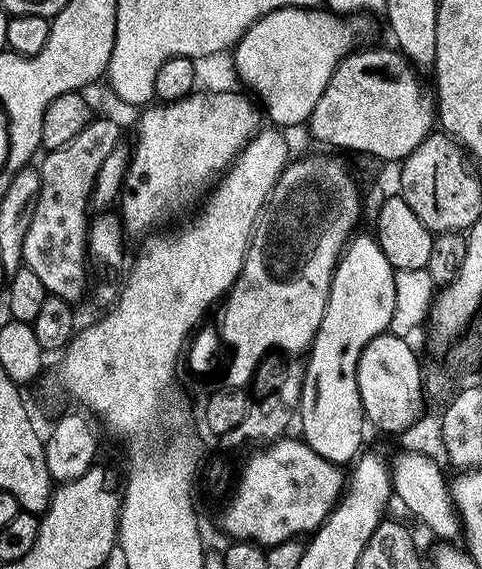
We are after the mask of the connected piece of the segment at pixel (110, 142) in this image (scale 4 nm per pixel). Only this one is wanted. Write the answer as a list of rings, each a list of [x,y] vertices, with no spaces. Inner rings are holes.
[[[93,118],[66,146],[49,151],[48,156],[38,164],[40,173],[40,196],[36,200],[34,218],[30,218],[30,230],[26,230],[26,242],[22,242],[23,267],[34,270],[51,295],[69,302],[85,299],[90,288],[90,265],[88,262],[88,225],[90,223],[89,200],[91,188],[102,162],[109,157],[114,144],[122,140],[120,128],[112,120]]]

